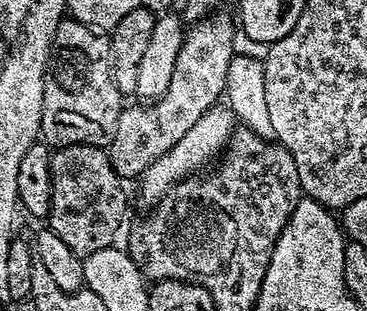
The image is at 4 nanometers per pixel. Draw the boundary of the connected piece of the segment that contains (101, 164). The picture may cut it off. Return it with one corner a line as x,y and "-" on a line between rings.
91,144
59,148
51,153
51,215
49,227
69,250
86,258
97,250
112,247
125,216
127,196
122,179
113,170
110,155

